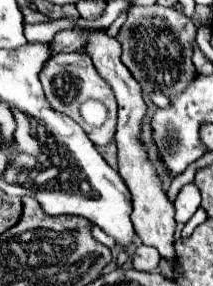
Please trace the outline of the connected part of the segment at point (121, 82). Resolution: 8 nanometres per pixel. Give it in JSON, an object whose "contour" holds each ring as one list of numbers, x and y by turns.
{"contour":[[89,29,85,51,91,55,99,75,103,75,103,79,115,91,115,97,119,103,119,121,117,121,117,133,115,133,117,161,119,161,119,175,123,177,123,181,129,187,131,197,133,197,133,213,131,213,133,227,135,227,143,245,155,247,159,251,159,255,175,267,175,263,177,263,177,253,175,253,175,245,173,245,175,243,175,237,173,237,173,233,175,233,175,219,173,219,175,209,173,209,173,203,169,203,167,195,163,193,161,181,155,175,151,163,147,161,145,147,139,141,141,119,147,111,145,103,143,103,143,95,141,95,141,85,135,81,135,77,129,73,129,69,121,63,121,45,117,39,111,39,105,33]]}

